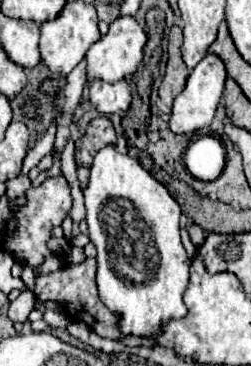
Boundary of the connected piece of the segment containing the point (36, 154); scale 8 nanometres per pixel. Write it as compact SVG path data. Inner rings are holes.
M53 118L49 128L45 130L45 134L39 138L39 142L27 152L25 160L23 160L23 170L21 174L27 174L33 166L39 164L39 160L45 156L45 154L51 154L51 148L53 148L53 142L55 142L55 132L57 132L57 120Z

